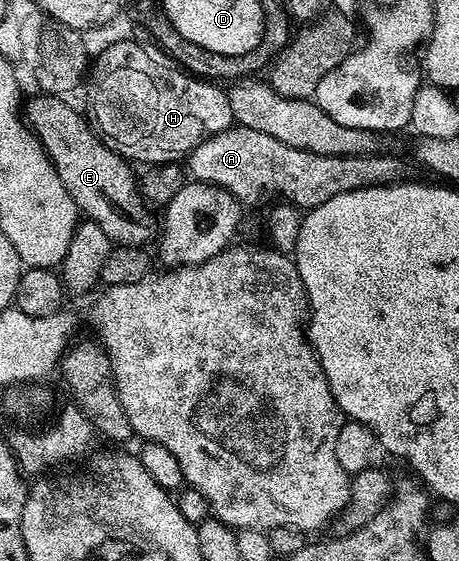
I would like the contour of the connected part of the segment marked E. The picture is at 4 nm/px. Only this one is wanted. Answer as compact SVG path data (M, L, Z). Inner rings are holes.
M39 92L36 98L26 99L25 121L35 133L35 139L43 145L43 150L49 156L57 176L61 176L61 184L65 184L65 192L73 196L75 205L90 221L101 224L105 236L111 238L112 243L121 246L143 246L154 239L157 234L157 222L151 219L152 211L143 200L139 192L137 174L134 174L132 163L113 152L95 133L90 121L82 113L78 114L67 102L62 102L55 92Z

